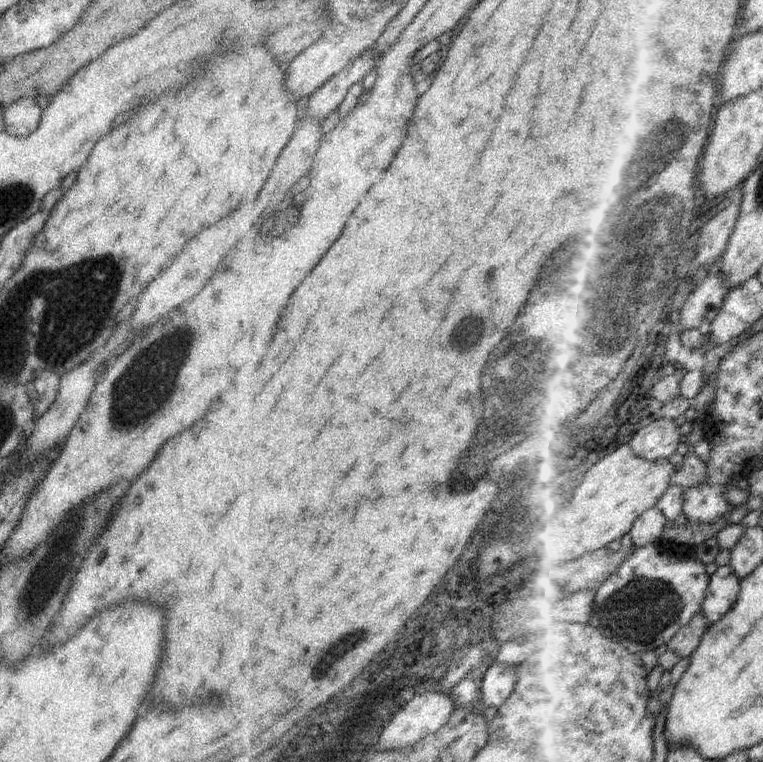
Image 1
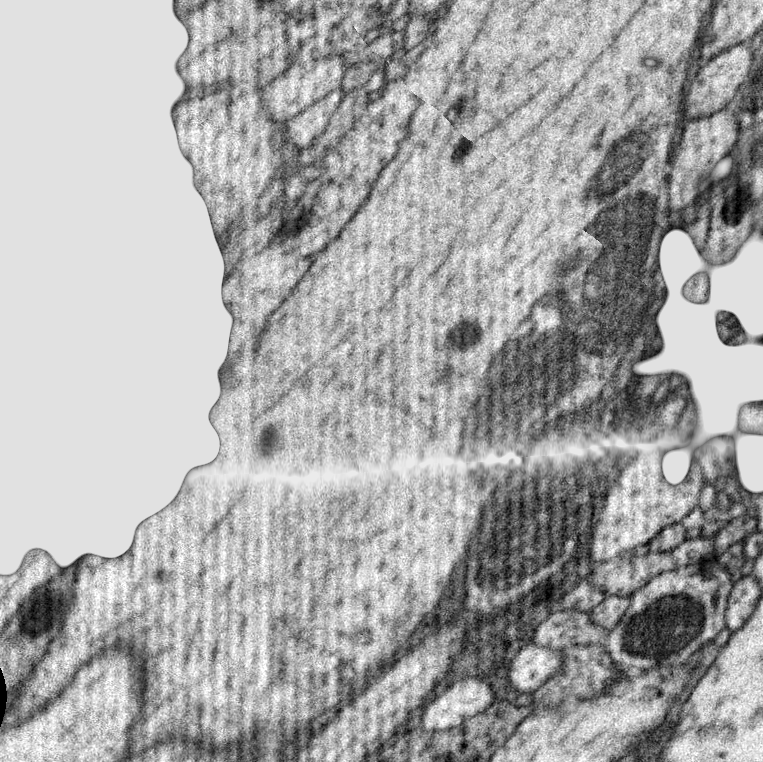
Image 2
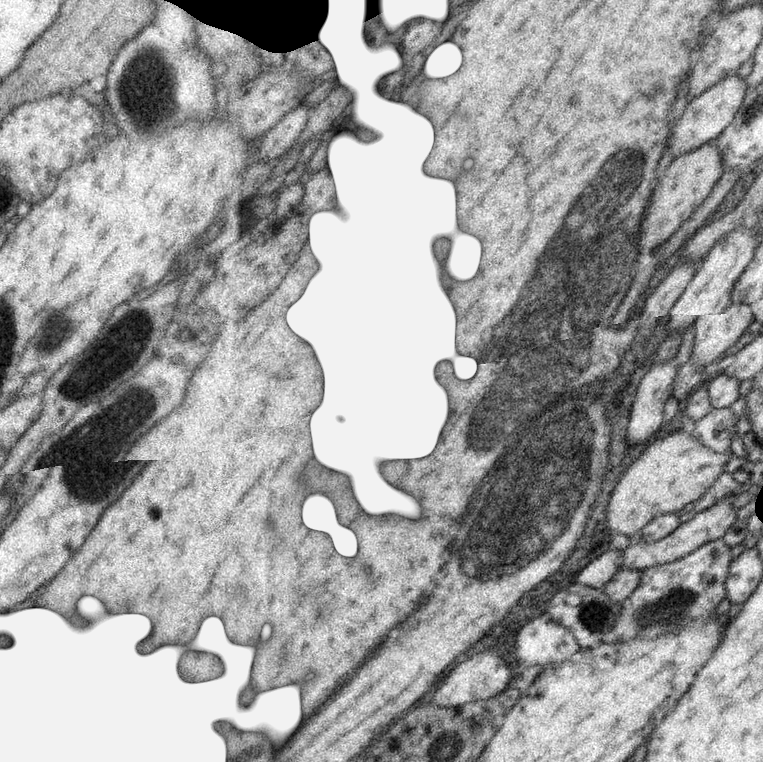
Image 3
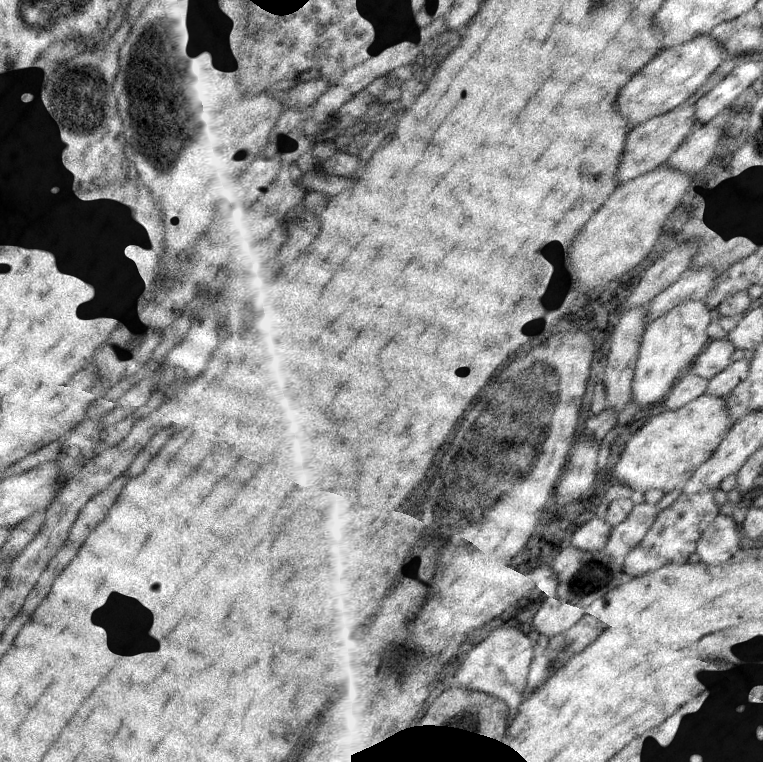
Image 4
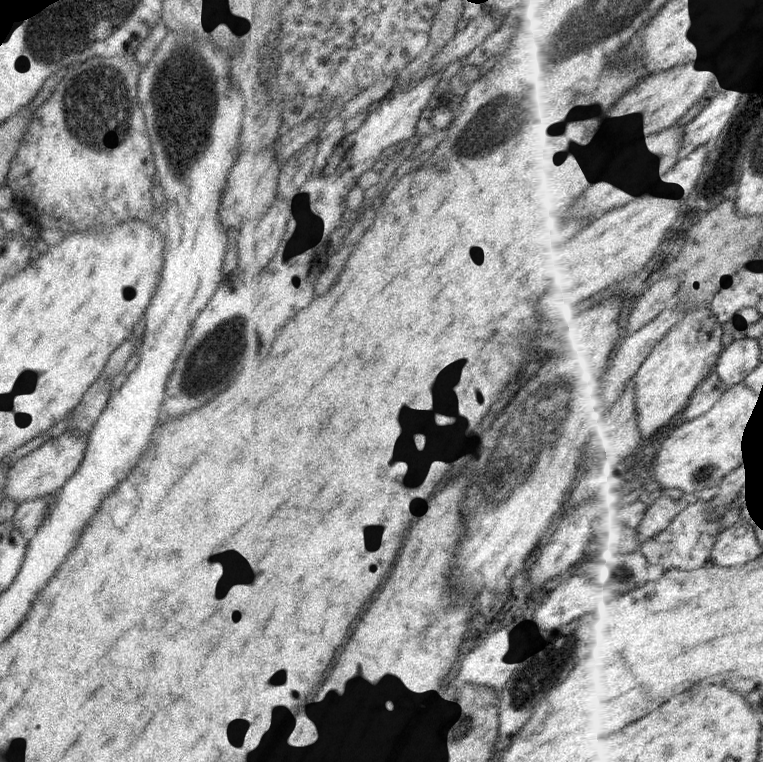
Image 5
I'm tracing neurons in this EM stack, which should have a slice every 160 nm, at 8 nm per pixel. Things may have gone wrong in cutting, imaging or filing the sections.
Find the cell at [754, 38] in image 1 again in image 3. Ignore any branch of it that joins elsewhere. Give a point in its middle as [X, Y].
[704, 119]

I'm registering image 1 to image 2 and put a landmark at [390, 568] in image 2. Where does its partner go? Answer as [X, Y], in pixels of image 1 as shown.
[370, 567]

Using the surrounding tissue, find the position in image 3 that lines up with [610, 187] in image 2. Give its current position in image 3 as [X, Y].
[612, 199]

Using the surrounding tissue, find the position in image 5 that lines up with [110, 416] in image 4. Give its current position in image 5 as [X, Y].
[94, 410]

